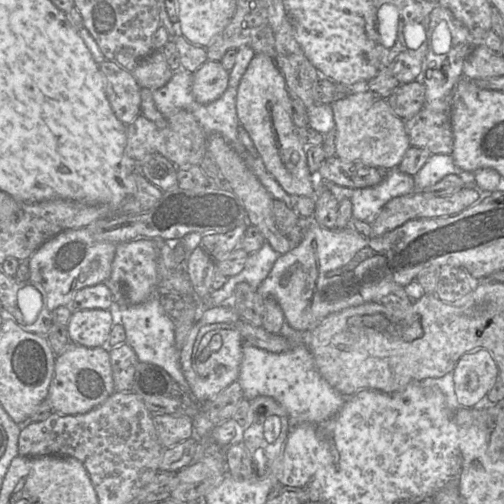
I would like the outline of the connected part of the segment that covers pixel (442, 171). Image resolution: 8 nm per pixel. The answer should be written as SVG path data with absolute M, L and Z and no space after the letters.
M432 154L423 167L412 176L415 191L423 191L450 174L458 176L467 184L475 184L474 173L458 167L450 154Z

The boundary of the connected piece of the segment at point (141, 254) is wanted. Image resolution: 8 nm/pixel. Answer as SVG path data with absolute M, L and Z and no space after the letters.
M139 238L117 244L110 277L104 284L110 289L113 301L120 307L140 304L157 292L158 248L150 238Z

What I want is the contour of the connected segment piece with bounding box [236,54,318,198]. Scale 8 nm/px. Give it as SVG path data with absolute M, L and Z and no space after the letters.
M255 54L237 89L236 110L240 124L249 134L267 171L288 195L315 198L317 180L309 171L297 127L291 118L291 98L285 78L275 61L265 54Z

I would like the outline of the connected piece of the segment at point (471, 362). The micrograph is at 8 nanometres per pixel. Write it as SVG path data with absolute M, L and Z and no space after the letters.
M477 349L465 353L451 374L458 406L473 407L483 403L498 379L499 369L488 350Z

